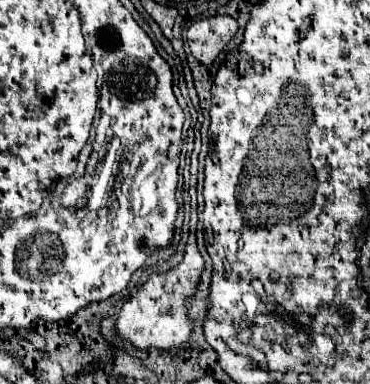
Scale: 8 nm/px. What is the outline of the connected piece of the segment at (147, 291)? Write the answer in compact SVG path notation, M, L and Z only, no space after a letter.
M167 36L173 44L173 50L177 52L177 56L181 58L184 78L189 91L189 97L197 110L198 119L194 128L194 149L190 156L190 183L189 195L191 198L191 221L189 222L189 237L187 246L185 246L185 256L179 262L177 268L165 272L165 274L151 274L151 278L137 290L137 294L127 300L119 312L119 318L115 322L115 338L121 342L131 344L137 350L149 350L149 348L157 348L157 350L169 350L173 346L181 346L183 342L187 342L189 334L191 334L191 322L187 318L187 310L185 310L185 298L189 294L193 294L197 290L197 282L203 270L203 258L197 250L196 226L198 221L197 212L197 174L198 174L198 155L201 150L201 127L204 121L202 109L200 107L199 98L194 85L194 79L188 66L187 58L185 58L185 50L183 50L183 40L181 36Z

